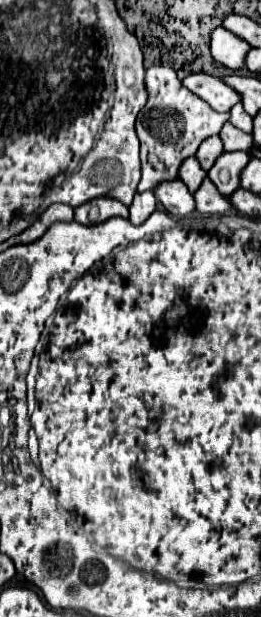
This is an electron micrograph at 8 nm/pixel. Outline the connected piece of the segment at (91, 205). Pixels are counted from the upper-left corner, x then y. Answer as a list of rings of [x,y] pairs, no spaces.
[[[98,197],[80,205],[74,213],[74,221],[78,221],[80,225],[98,225],[110,217],[128,217],[128,207],[110,197]]]

